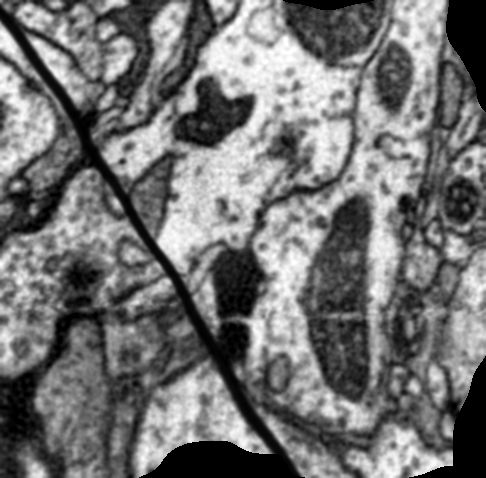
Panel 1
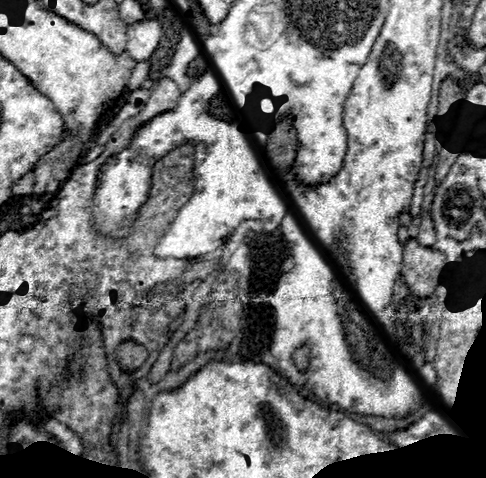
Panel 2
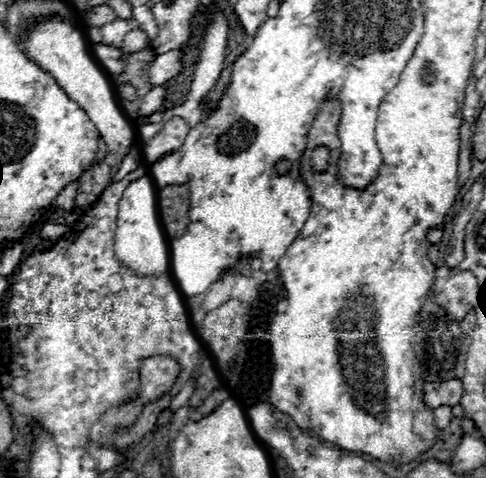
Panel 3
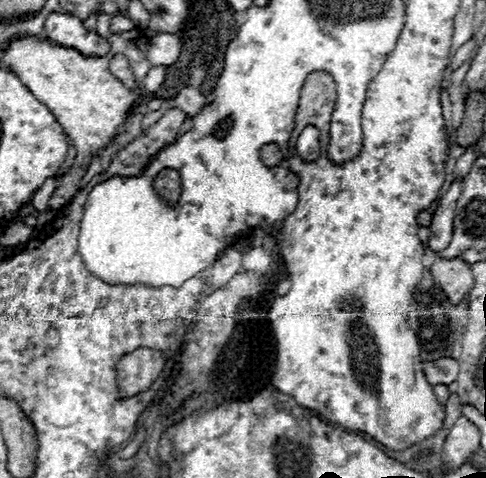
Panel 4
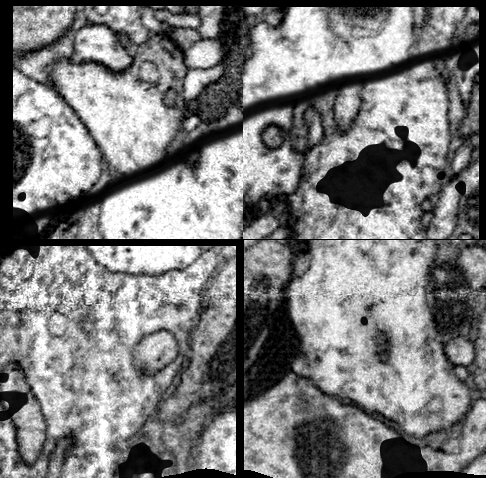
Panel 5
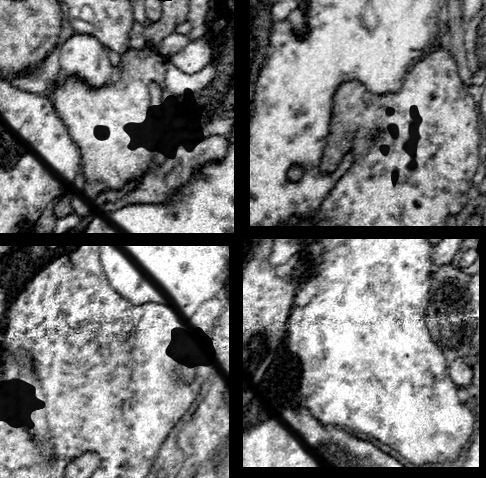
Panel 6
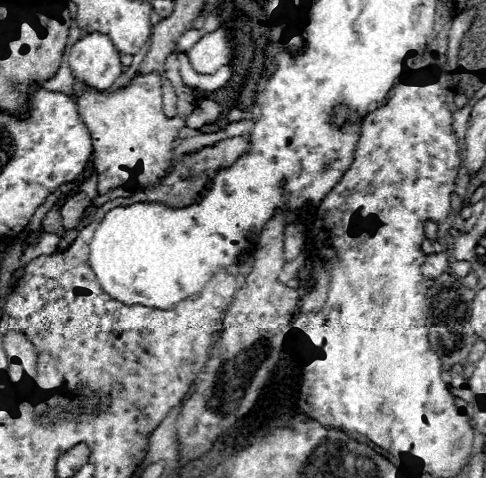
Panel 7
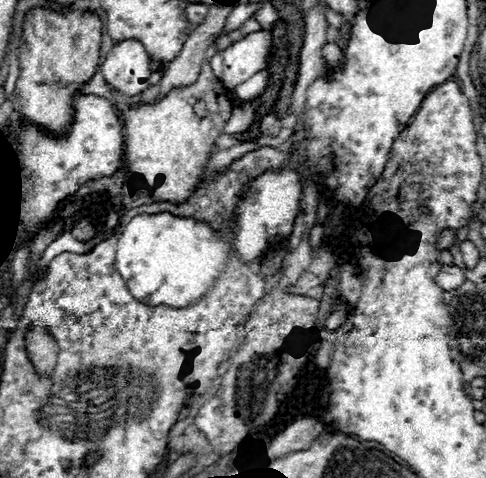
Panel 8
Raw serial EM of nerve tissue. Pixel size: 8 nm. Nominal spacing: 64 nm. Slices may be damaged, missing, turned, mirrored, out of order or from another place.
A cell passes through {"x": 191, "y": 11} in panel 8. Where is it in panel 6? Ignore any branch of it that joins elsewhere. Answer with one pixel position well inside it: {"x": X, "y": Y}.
{"x": 154, "y": 8}

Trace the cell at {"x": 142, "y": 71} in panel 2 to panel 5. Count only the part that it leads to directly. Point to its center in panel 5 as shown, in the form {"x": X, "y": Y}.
{"x": 195, "y": 82}

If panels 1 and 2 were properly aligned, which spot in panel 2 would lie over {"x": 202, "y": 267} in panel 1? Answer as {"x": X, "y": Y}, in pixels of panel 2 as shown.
{"x": 230, "y": 245}

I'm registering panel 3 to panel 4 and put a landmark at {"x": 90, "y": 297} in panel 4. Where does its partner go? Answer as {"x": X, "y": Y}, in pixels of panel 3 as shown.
{"x": 119, "y": 300}

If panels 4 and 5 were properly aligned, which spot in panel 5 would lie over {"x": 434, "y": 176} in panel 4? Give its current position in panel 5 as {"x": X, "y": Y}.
{"x": 439, "y": 159}

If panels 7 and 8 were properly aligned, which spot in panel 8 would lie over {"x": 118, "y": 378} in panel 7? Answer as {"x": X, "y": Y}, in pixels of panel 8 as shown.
{"x": 138, "y": 378}

